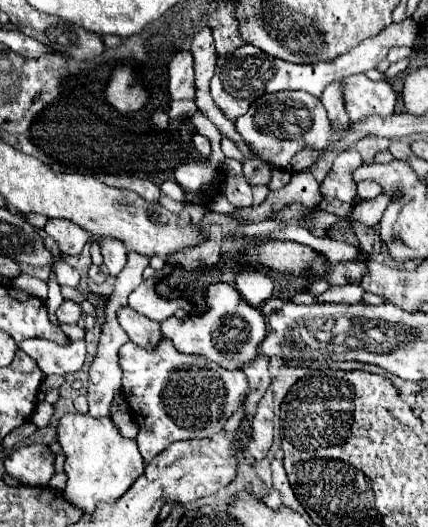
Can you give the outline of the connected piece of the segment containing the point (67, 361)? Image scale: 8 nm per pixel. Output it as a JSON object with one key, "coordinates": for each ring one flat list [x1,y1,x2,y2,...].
{"coordinates":[[28,339,18,345,24,349,42,369,44,375,68,375,82,369,86,359,84,341,74,341,70,347,62,347,45,339]]}

